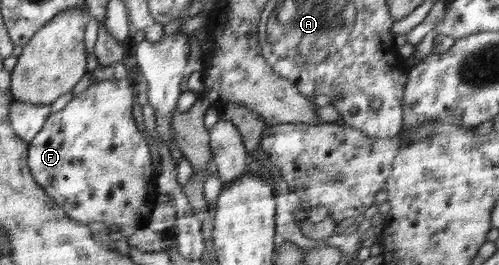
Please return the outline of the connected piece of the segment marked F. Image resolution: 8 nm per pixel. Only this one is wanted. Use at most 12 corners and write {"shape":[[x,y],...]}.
{"shape":[[134,81],[95,82],[28,148],[69,219],[125,237],[158,205]]}

